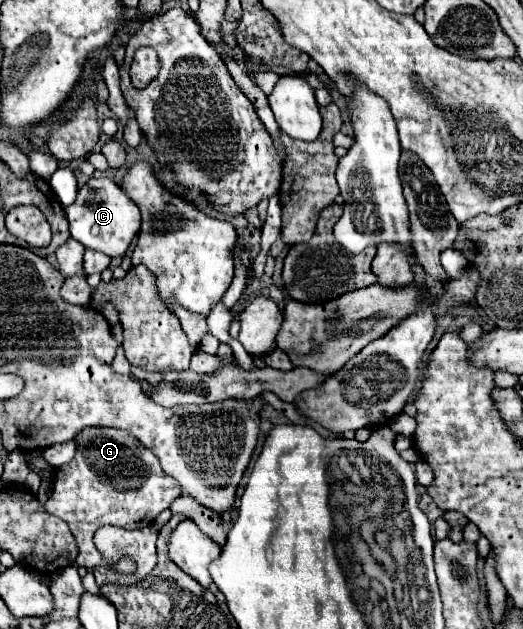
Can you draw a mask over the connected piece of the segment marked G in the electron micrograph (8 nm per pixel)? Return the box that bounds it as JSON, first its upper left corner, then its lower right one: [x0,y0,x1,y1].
[44,428,182,570]

